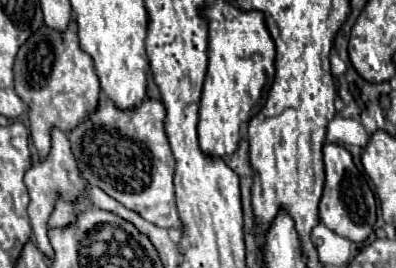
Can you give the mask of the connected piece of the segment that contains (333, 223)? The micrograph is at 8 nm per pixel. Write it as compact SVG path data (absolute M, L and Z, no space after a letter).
M326 144L322 152L324 152L324 166L326 166L326 186L324 186L324 196L320 200L320 220L342 238L362 244L372 234L376 222L374 192L370 190L366 176L360 174L350 152L344 146Z

